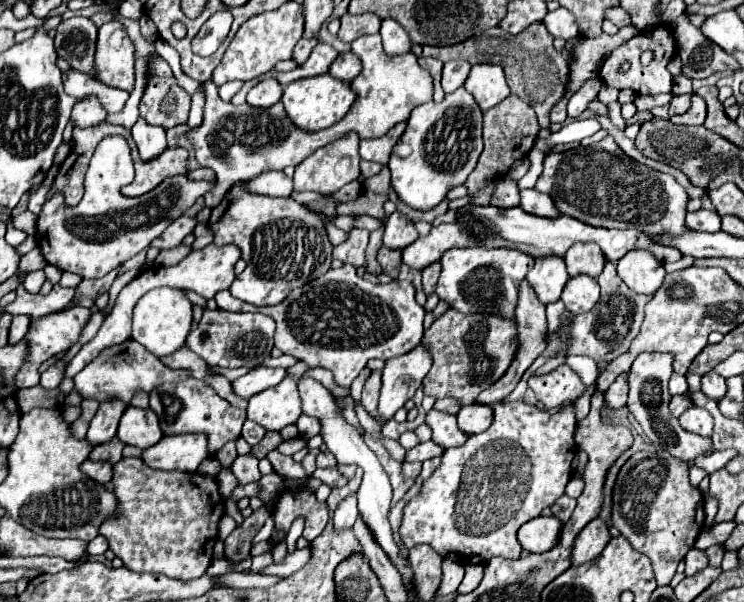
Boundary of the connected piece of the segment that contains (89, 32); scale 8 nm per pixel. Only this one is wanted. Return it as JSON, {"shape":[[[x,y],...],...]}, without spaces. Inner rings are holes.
{"shape":[[[64,17],[54,37],[58,57],[84,73],[92,73],[96,31],[98,29],[88,17]]]}

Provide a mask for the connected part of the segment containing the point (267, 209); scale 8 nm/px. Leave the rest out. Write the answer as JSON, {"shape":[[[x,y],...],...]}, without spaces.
{"shape":[[[244,181],[232,183],[232,187],[224,195],[222,203],[212,209],[208,227],[214,233],[216,245],[236,243],[242,249],[242,259],[246,261],[246,269],[240,275],[236,275],[236,279],[230,287],[230,293],[236,299],[252,303],[252,305],[280,303],[292,289],[324,275],[332,263],[332,243],[328,241],[324,223],[316,217],[314,211],[296,203],[292,197],[268,197],[268,195],[250,193],[250,191],[246,191]]]}

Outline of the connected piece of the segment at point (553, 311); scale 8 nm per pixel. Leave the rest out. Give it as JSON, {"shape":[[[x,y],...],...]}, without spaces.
{"shape":[[[556,301],[556,303],[550,303],[546,307],[546,315],[548,315],[548,335],[556,335],[556,331],[560,329],[562,325],[562,313],[564,313],[564,305],[562,301]]]}

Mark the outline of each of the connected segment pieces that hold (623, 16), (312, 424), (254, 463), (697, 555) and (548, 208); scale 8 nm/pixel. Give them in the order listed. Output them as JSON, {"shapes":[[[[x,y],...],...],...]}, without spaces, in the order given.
{"shapes":[[[[610,7],[608,11],[604,11],[604,19],[606,21],[612,21],[618,27],[624,27],[624,25],[630,23],[630,15],[622,7]]],[[[302,415],[300,419],[298,419],[298,429],[300,429],[300,433],[302,435],[306,435],[308,439],[310,437],[314,437],[314,435],[318,435],[320,433],[320,419],[318,417],[308,417],[308,415]]],[[[253,454],[242,455],[242,457],[236,457],[236,461],[232,463],[232,473],[236,475],[238,483],[240,485],[246,485],[246,483],[252,483],[252,481],[258,481],[262,475],[258,468],[259,460],[254,457]]],[[[692,547],[692,549],[686,553],[684,561],[686,561],[686,571],[684,571],[684,573],[686,573],[688,577],[690,577],[690,575],[696,575],[696,573],[702,571],[704,567],[708,567],[706,553],[700,551],[700,549],[696,549],[696,547]]],[[[522,189],[520,191],[520,207],[532,215],[540,217],[558,217],[560,213],[554,207],[554,201],[550,195],[544,195],[536,189]]]]}

